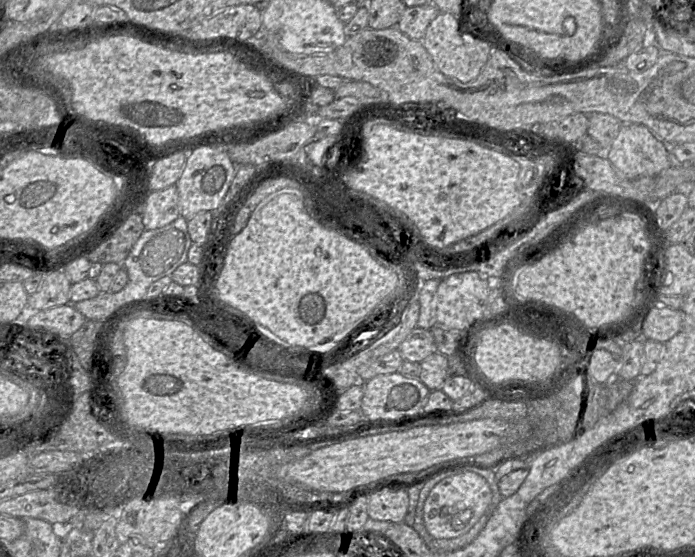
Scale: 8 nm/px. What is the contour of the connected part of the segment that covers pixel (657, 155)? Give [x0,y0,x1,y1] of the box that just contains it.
[604,124,673,176]

